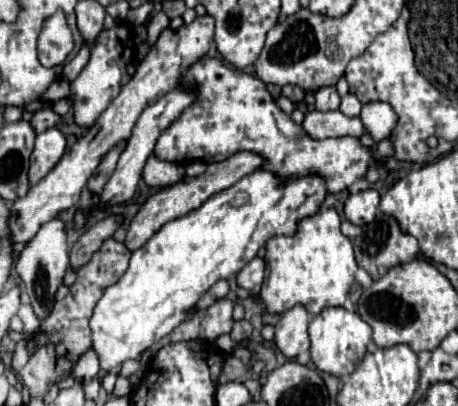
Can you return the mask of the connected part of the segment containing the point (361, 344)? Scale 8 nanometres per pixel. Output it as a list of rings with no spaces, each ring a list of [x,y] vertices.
[[[342,306],[326,308],[318,316],[314,316],[308,326],[308,334],[310,334],[310,342],[312,342],[310,354],[312,354],[314,366],[318,370],[328,372],[338,378],[352,374],[360,366],[360,362],[366,354],[366,346],[372,340],[372,328],[360,318],[360,314],[348,312]]]

